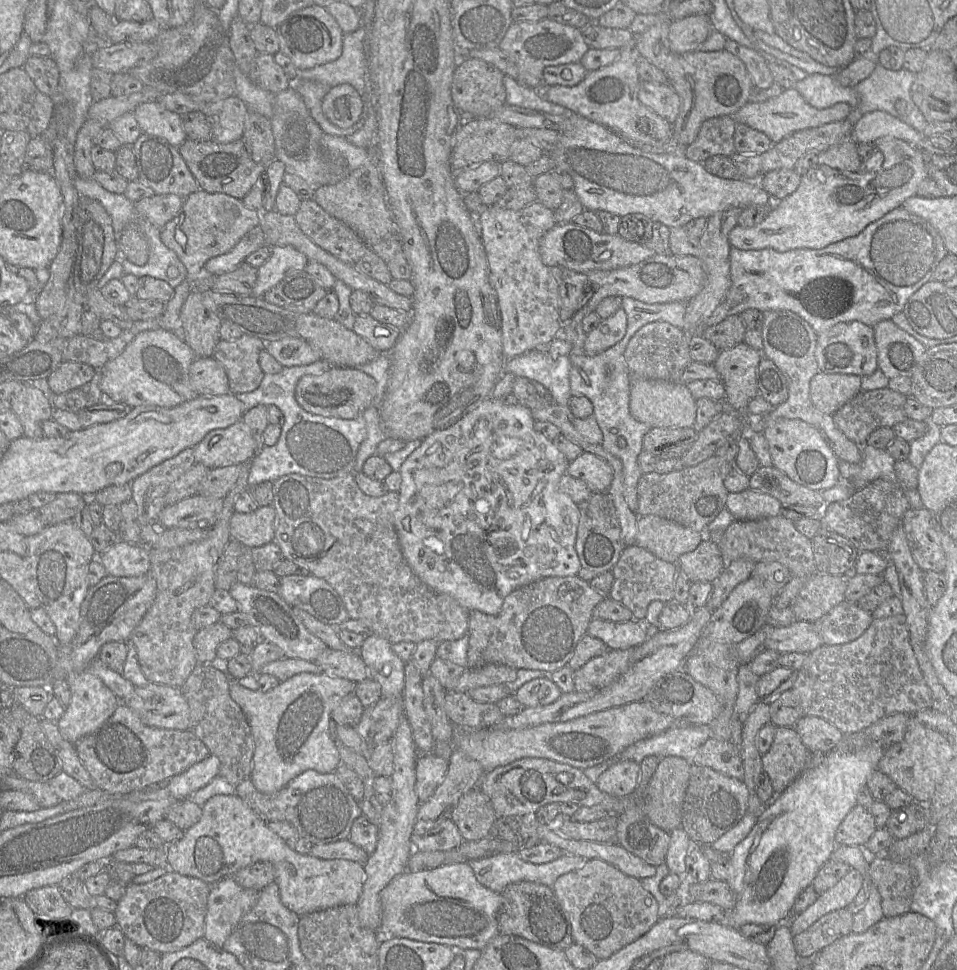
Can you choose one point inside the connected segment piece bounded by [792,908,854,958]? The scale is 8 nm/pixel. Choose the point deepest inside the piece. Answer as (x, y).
(836, 924)

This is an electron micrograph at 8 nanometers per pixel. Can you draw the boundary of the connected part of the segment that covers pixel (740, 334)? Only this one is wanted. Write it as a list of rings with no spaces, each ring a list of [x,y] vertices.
[[[731,315],[718,324],[701,329],[701,334],[722,351],[742,343],[746,329],[739,315]]]

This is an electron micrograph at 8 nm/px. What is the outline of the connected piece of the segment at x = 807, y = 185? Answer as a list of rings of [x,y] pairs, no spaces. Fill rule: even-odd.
[[[892,136],[878,138],[874,144],[884,156],[883,164],[880,167],[875,167],[867,172],[860,172],[859,170],[855,172],[843,171],[827,165],[810,168],[804,175],[801,175],[797,189],[783,199],[775,200],[773,206],[760,223],[752,227],[736,225],[729,232],[729,244],[741,250],[771,248],[779,252],[786,252],[799,248],[820,249],[831,243],[858,235],[868,224],[880,219],[889,211],[900,207],[906,199],[916,195],[920,183],[928,178],[922,152],[904,140]],[[899,164],[909,168],[905,183],[893,188],[876,188],[871,185],[871,181],[878,174]]]

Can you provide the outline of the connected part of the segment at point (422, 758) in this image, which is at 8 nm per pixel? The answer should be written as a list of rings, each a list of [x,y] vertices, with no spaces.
[[[419,753],[416,761],[415,790],[419,805],[426,802],[442,783],[448,769],[448,761],[435,753]]]

